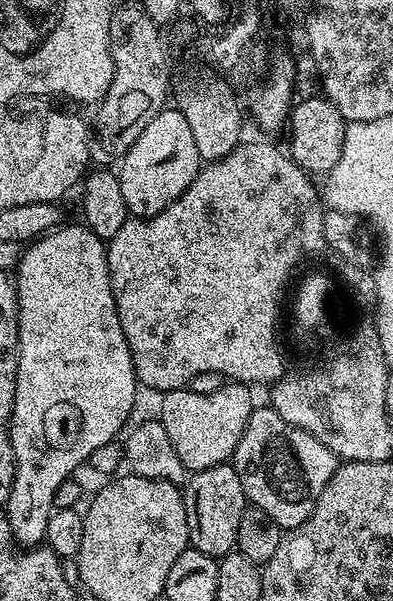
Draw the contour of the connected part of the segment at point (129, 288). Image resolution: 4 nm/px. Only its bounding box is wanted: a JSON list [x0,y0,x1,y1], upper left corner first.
[106,140,325,391]

